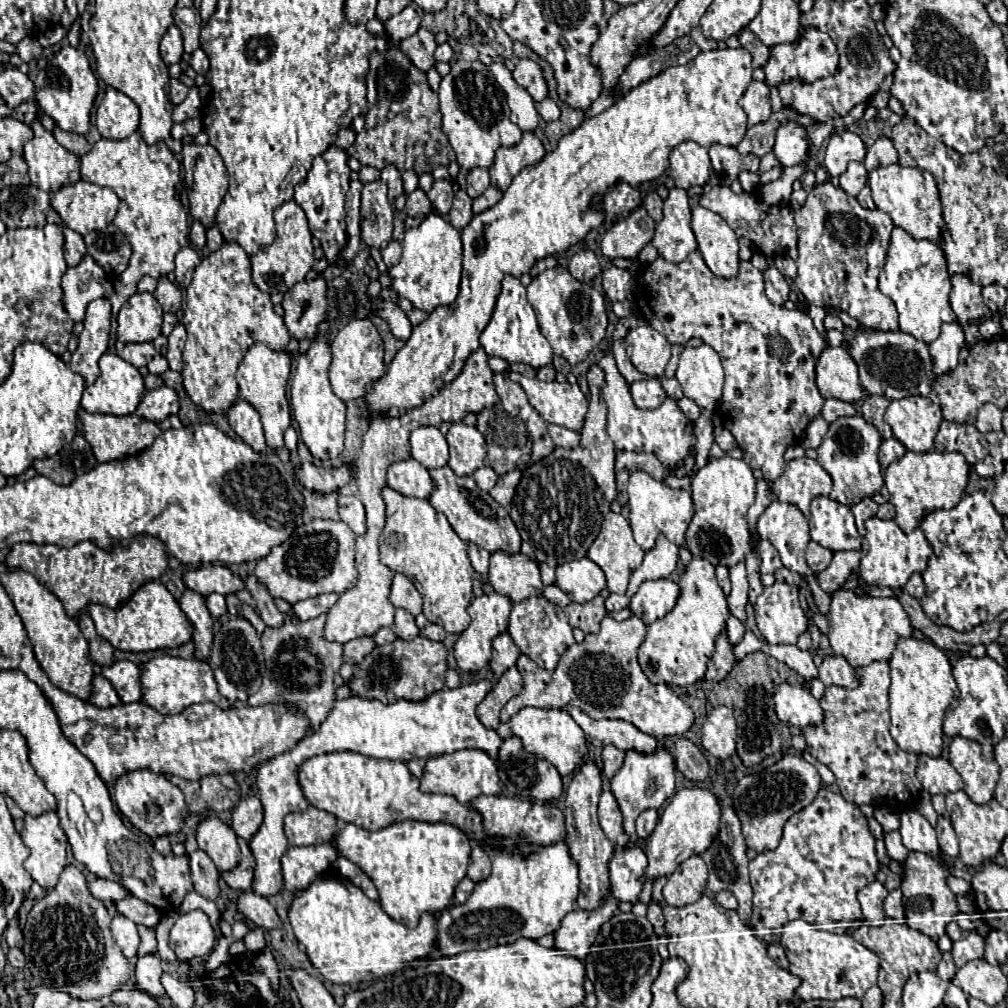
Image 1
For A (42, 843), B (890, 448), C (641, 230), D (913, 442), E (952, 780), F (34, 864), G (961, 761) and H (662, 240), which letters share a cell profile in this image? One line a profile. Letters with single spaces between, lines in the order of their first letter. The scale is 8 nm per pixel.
A F
B
C
D
E
G
H

